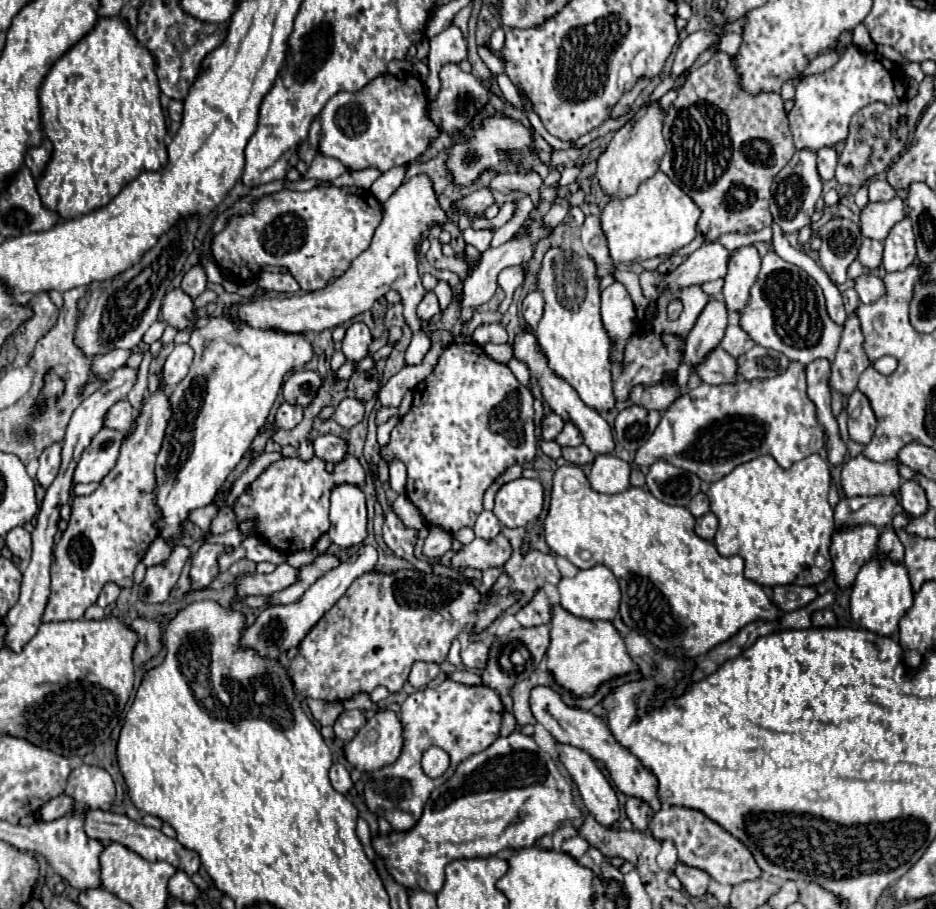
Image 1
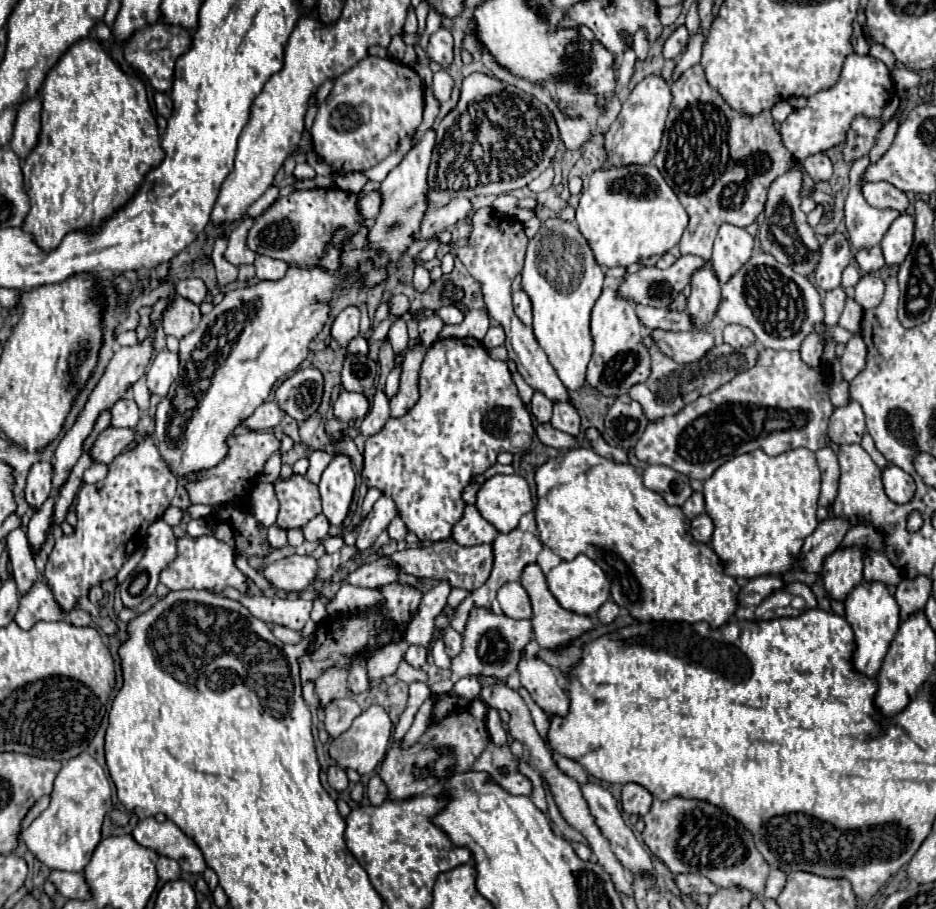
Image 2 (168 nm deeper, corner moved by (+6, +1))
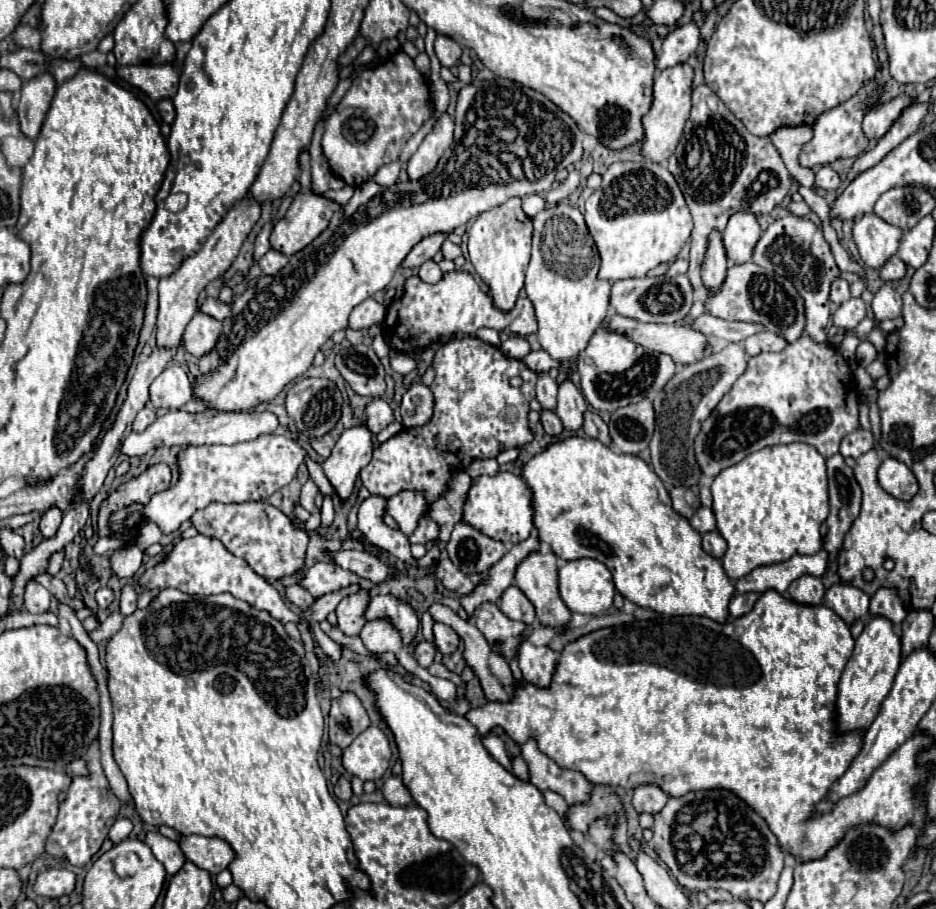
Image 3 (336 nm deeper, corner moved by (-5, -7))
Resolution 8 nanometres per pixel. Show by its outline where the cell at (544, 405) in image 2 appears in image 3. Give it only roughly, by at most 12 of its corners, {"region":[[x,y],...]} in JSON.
{"region":[[537,373],[537,399],[545,409],[557,407],[557,381]]}

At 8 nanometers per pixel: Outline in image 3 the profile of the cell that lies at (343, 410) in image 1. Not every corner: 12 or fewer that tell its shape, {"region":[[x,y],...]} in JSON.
{"region":[[383,399],[367,405],[373,435],[395,421],[393,409]]}

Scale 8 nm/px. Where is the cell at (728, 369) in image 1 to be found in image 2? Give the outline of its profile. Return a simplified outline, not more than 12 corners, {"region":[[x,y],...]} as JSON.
{"region":[[652,331],[676,363],[696,363],[714,347],[708,331]]}

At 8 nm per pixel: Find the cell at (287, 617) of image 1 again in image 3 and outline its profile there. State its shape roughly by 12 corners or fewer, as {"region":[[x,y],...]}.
{"region":[[421,491],[389,497],[387,513],[409,537],[427,513]]}

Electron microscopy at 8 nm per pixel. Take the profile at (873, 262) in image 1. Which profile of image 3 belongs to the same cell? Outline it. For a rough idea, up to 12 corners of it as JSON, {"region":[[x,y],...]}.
{"region":[[897,255],[881,267],[883,281],[903,279],[905,265]]}

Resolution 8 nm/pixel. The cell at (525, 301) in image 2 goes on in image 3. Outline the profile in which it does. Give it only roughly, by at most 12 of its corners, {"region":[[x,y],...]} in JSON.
{"region":[[467,271],[405,279],[383,335],[407,355],[491,327],[537,331],[527,297],[493,305]]}

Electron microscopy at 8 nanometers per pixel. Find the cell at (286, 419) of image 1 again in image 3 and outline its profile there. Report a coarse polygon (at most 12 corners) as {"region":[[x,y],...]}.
{"region":[[215,409],[167,413],[121,451],[235,445],[273,433],[273,413]]}

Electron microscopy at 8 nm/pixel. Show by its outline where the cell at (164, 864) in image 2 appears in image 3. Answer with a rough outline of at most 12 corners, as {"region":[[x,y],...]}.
{"region":[[149,831],[145,843],[169,875],[183,867],[177,841]]}

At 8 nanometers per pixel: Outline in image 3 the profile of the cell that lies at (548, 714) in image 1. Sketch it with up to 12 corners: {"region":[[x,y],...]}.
{"region":[[525,639],[517,661],[525,681],[545,687],[557,653]]}

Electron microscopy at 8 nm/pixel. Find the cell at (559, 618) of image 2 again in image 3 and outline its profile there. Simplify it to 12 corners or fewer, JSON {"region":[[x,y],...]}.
{"region":[[529,553],[515,585],[545,627],[563,627],[571,613],[557,591],[557,557]]}

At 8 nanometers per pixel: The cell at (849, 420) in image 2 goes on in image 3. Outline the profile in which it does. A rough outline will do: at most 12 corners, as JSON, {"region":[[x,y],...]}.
{"region":[[865,429],[849,433],[841,441],[841,455],[857,459],[875,447]]}

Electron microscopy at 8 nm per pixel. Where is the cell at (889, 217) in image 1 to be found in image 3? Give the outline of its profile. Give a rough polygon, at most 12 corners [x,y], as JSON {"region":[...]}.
{"region":[[875,213],[853,227],[861,261],[881,269],[903,231]]}

